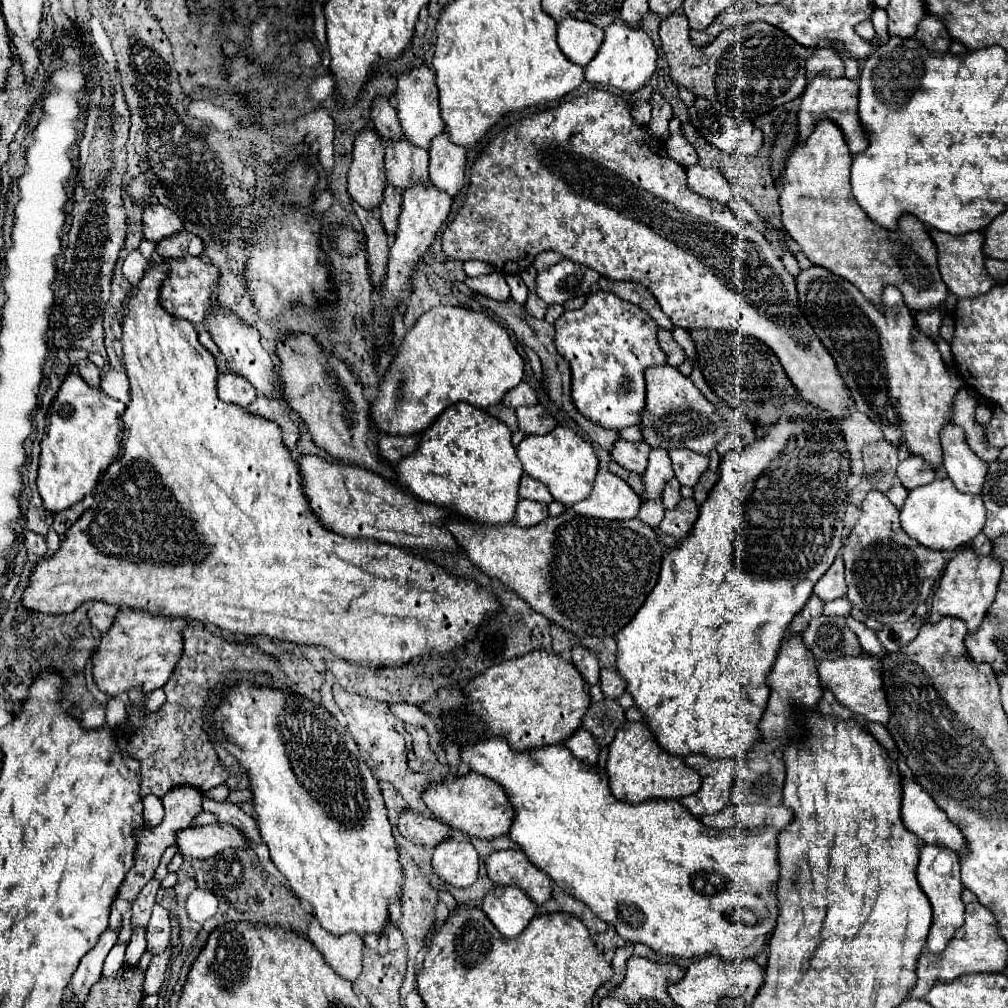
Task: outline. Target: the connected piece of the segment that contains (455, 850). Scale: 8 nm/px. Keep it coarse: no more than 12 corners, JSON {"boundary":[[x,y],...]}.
{"boundary":[[468,838],[434,848],[434,872],[464,888],[476,882],[478,852]]}

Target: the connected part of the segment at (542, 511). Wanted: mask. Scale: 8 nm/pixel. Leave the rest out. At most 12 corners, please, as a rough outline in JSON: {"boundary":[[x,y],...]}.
{"boundary":[[518,500],[516,524],[528,528],[548,516],[542,502]]}

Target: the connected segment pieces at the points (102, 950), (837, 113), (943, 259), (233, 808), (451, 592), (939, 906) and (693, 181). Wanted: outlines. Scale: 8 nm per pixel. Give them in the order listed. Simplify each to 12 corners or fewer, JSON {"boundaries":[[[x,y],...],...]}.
{"boundaries":[[[108,928],[72,974],[66,1006],[84,1006],[118,932]],[[812,78],[798,110],[798,138],[824,118],[852,154],[870,144],[858,118],[858,82]],[[930,228],[944,284],[958,298],[994,286],[982,232],[950,236]],[[204,796],[202,806],[218,822],[240,828],[250,842],[260,842],[254,818],[238,804]],[[146,266],[120,454],[22,604],[102,600],[368,666],[478,584],[322,528],[280,428]],[[920,848],[918,884],[934,920],[928,950],[946,948],[964,922],[958,856]],[[688,168],[688,188],[728,204],[734,194],[718,168]]]}

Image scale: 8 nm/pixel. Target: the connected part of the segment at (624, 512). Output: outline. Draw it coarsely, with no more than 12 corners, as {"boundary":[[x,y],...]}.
{"boundary":[[598,470],[592,494],[572,510],[630,520],[642,498],[616,474]]}

